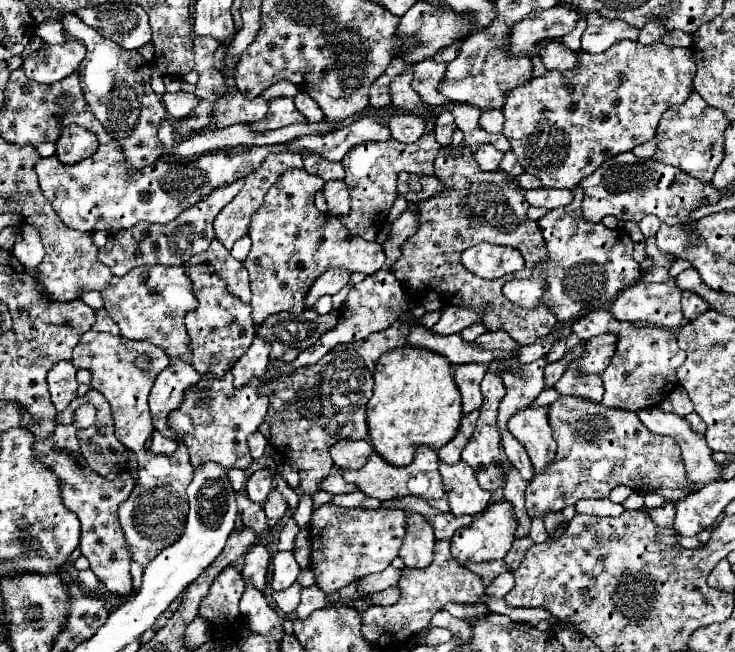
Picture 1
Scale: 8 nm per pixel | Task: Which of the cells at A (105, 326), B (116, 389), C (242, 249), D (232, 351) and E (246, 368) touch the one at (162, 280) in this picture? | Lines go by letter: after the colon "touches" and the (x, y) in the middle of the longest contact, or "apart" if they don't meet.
A: touches (112, 319)
B: touches (148, 342)
C: apart
D: touches (189, 312)
E: apart

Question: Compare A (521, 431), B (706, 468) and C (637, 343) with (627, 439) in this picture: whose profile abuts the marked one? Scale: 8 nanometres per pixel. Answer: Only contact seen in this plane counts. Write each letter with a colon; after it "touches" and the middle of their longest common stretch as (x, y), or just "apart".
A: touches (554, 440)
B: touches (674, 442)
C: touches (617, 408)

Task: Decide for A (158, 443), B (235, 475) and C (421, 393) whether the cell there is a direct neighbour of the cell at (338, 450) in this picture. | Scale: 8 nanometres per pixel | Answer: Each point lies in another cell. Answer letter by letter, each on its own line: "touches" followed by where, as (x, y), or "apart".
A: apart
B: apart
C: touches (371, 445)

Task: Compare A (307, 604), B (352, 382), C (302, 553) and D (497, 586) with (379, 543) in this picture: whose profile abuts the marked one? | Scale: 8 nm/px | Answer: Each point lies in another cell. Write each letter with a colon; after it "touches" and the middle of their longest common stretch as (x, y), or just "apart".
A: touches (320, 589)
B: touches (310, 518)
C: touches (310, 546)
D: apart

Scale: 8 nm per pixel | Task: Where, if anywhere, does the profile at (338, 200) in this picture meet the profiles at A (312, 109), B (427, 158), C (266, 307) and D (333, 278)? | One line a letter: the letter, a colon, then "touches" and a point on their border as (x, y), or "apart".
A: apart
B: touches (349, 198)
C: touches (332, 215)
D: apart

